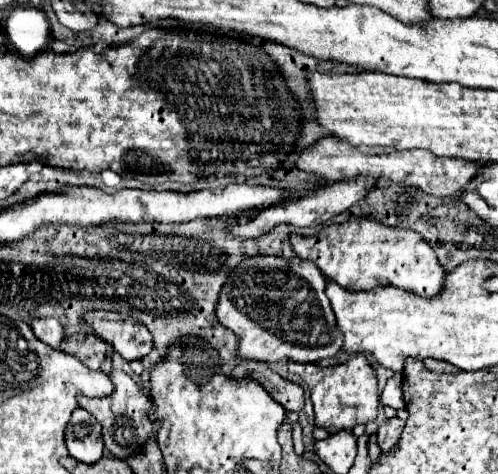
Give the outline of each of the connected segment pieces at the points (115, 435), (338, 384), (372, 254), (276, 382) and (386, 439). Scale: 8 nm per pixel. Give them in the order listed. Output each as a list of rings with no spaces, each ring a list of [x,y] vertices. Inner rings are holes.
[[[112,370],[110,372],[110,380],[114,384],[114,392],[106,398],[86,398],[86,396],[78,396],[78,404],[80,408],[88,410],[100,424],[102,424],[102,438],[104,438],[104,446],[116,456],[116,458],[128,458],[130,454],[134,454],[136,450],[140,450],[146,440],[150,436],[156,434],[158,424],[154,420],[148,418],[148,408],[150,402],[146,398],[146,394],[142,394],[142,390],[136,386],[136,382],[120,372],[120,370]]]
[[[364,354],[350,356],[348,362],[338,366],[316,366],[306,364],[300,372],[302,380],[312,392],[312,404],[316,414],[316,426],[326,428],[330,434],[336,434],[344,428],[354,428],[358,424],[368,424],[376,418],[378,412],[378,380],[374,368],[368,364]]]
[[[368,218],[330,224],[314,236],[290,234],[290,244],[302,260],[314,262],[326,278],[332,278],[346,290],[372,290],[392,284],[416,292],[418,296],[436,296],[440,294],[446,276],[432,246],[418,232],[386,226]]]
[[[254,360],[238,362],[236,368],[232,370],[232,378],[246,378],[246,376],[256,378],[266,388],[266,392],[278,404],[282,404],[286,410],[302,410],[304,408],[304,390],[302,390],[302,386],[282,378],[280,374],[270,370],[268,364],[256,364]]]
[[[388,418],[380,428],[378,428],[378,446],[384,452],[390,452],[394,448],[394,444],[398,442],[400,434],[402,434],[404,422],[400,418]]]

